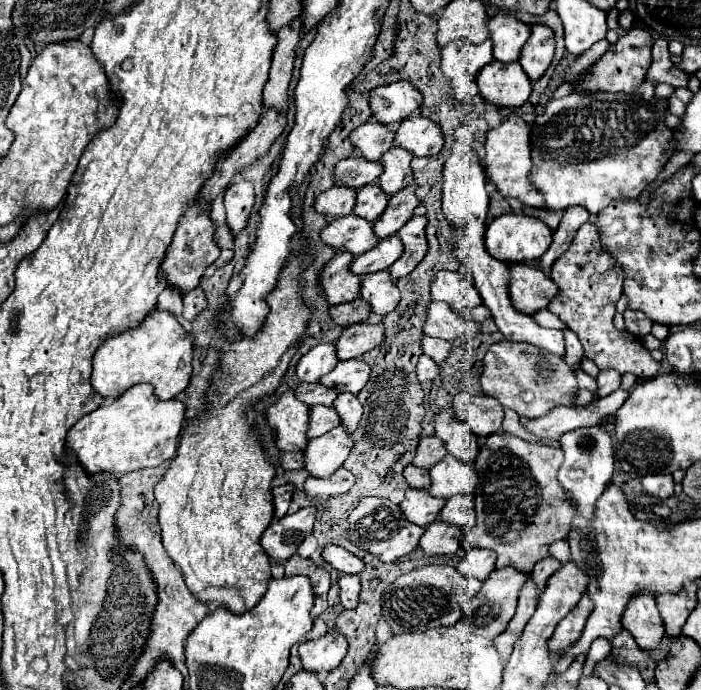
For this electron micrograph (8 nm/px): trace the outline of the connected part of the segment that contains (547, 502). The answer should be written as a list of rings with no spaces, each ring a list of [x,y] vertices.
[[[493,433],[485,439],[481,445],[481,451],[475,459],[475,473],[479,477],[479,485],[475,485],[475,513],[477,523],[473,525],[471,533],[467,535],[467,541],[471,547],[483,547],[493,549],[497,553],[495,569],[503,567],[515,567],[523,569],[523,573],[531,573],[533,565],[547,557],[547,547],[555,539],[565,539],[571,529],[573,509],[565,499],[563,489],[557,481],[557,469],[563,463],[563,451],[543,445],[531,445],[525,439],[519,439],[511,433]]]

